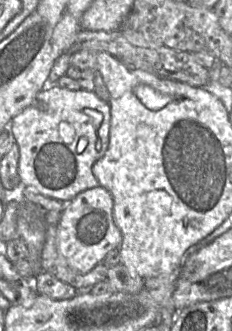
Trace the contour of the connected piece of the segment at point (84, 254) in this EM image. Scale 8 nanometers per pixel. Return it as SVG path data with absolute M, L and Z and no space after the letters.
M102 186L85 190L64 206L58 225L58 250L67 266L85 274L103 262L106 255L122 243L122 234L113 220L113 199Z

